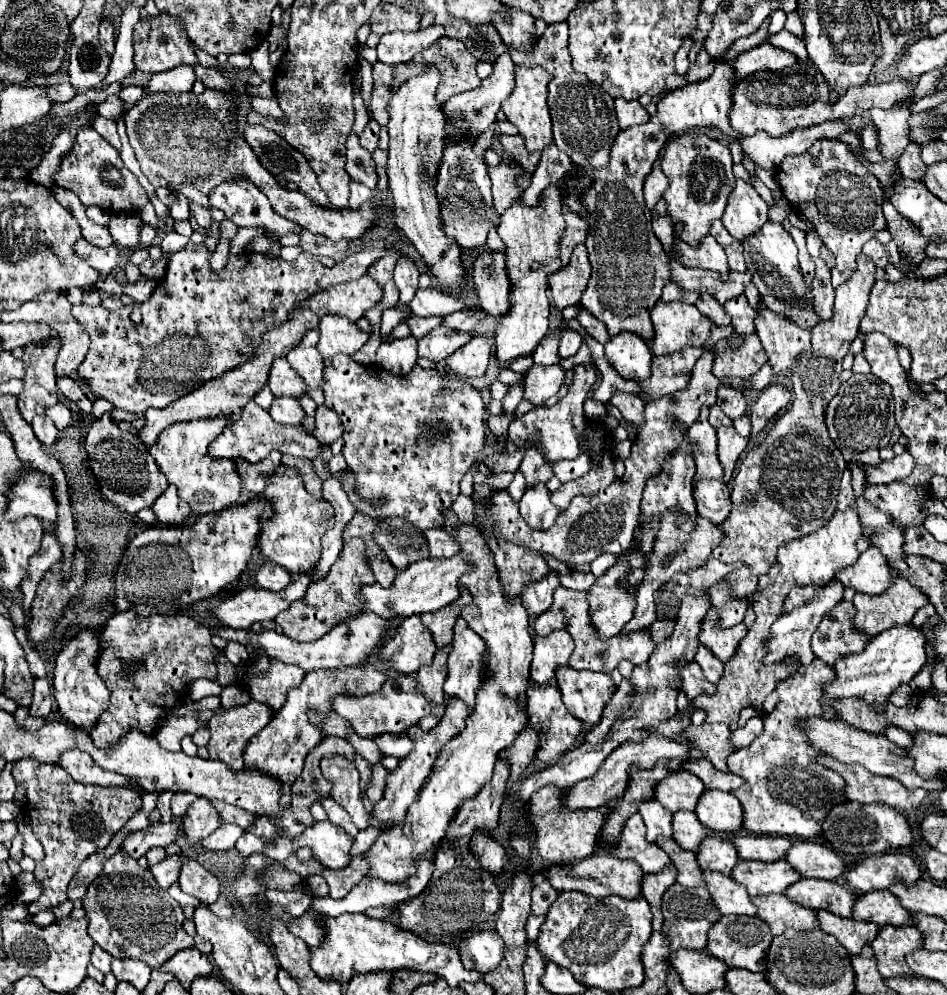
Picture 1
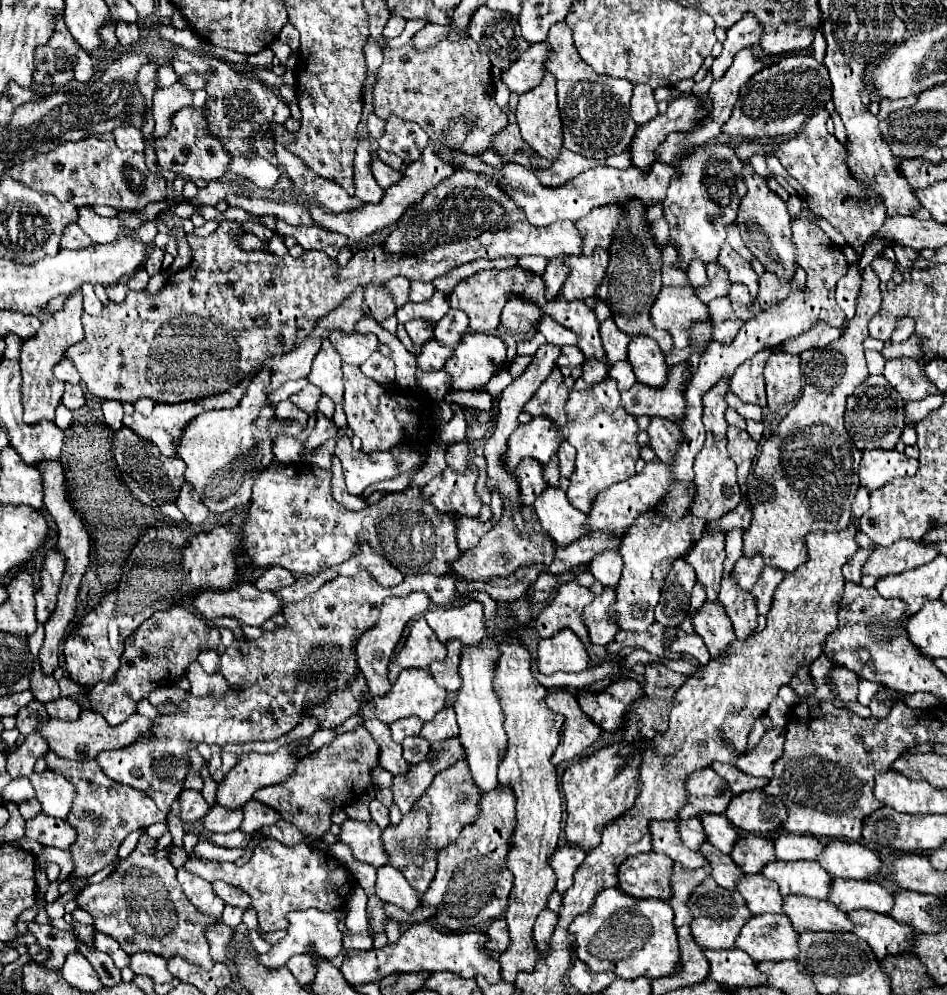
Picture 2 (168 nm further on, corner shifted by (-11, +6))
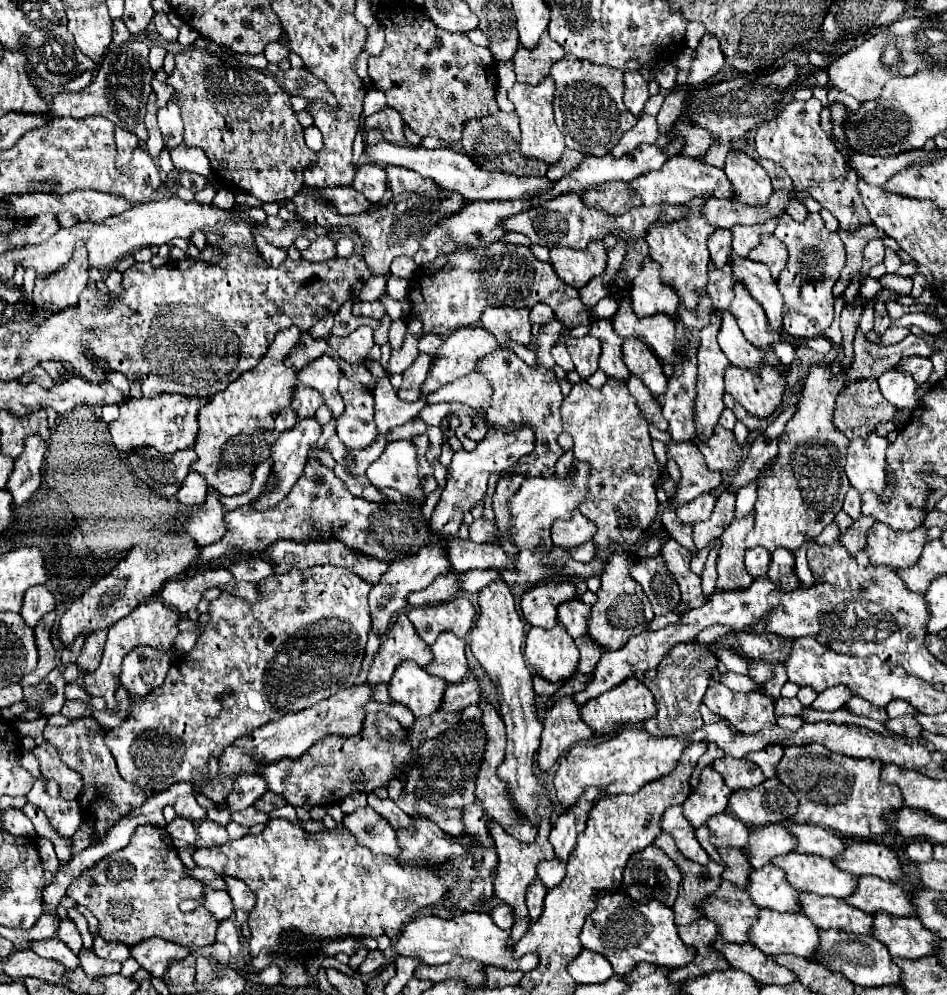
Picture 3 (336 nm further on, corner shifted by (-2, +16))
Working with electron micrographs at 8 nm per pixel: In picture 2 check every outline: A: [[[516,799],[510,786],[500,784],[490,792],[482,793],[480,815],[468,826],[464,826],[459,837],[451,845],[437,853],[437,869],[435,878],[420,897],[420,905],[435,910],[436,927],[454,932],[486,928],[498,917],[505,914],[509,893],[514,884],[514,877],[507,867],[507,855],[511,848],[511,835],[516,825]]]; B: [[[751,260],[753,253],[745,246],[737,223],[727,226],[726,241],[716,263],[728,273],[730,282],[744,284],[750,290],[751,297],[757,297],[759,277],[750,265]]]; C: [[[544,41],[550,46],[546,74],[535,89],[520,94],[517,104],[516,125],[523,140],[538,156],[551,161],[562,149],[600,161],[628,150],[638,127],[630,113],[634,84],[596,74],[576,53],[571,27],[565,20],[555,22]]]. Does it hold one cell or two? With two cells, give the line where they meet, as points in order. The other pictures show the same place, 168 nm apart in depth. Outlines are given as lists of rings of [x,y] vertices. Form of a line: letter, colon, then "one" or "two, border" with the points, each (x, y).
A: one
B: two, border (726, 241), (737, 252), (749, 263)
C: two, border (546, 72), (548, 71), (555, 79), (557, 106), (561, 118), (562, 148)

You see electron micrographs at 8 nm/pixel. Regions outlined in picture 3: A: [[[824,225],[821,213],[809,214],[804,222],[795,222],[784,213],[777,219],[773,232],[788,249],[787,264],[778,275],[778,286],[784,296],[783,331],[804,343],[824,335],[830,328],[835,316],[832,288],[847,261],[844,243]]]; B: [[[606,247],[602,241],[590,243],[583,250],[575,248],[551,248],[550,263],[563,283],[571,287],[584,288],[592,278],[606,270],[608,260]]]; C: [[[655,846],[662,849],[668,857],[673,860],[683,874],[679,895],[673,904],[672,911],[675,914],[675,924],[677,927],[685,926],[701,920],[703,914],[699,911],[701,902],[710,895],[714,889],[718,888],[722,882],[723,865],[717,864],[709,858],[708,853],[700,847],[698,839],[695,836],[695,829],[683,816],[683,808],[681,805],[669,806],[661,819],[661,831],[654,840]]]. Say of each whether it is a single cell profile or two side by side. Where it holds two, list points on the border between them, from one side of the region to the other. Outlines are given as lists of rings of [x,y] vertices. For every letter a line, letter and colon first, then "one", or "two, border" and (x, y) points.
A: one
B: one
C: two, border (661, 831), (669, 833), (673, 837), (675, 846), (692, 861), (706, 864), (710, 858)

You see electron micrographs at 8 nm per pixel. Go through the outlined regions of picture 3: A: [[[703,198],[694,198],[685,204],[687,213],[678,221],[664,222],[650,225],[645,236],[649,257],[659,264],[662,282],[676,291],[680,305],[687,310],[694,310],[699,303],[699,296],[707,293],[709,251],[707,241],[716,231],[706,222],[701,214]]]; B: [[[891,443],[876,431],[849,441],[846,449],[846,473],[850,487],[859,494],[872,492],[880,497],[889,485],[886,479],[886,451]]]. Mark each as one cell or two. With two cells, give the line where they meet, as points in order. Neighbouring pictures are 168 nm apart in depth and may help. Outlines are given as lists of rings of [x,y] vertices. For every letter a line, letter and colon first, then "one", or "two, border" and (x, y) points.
A: one
B: one

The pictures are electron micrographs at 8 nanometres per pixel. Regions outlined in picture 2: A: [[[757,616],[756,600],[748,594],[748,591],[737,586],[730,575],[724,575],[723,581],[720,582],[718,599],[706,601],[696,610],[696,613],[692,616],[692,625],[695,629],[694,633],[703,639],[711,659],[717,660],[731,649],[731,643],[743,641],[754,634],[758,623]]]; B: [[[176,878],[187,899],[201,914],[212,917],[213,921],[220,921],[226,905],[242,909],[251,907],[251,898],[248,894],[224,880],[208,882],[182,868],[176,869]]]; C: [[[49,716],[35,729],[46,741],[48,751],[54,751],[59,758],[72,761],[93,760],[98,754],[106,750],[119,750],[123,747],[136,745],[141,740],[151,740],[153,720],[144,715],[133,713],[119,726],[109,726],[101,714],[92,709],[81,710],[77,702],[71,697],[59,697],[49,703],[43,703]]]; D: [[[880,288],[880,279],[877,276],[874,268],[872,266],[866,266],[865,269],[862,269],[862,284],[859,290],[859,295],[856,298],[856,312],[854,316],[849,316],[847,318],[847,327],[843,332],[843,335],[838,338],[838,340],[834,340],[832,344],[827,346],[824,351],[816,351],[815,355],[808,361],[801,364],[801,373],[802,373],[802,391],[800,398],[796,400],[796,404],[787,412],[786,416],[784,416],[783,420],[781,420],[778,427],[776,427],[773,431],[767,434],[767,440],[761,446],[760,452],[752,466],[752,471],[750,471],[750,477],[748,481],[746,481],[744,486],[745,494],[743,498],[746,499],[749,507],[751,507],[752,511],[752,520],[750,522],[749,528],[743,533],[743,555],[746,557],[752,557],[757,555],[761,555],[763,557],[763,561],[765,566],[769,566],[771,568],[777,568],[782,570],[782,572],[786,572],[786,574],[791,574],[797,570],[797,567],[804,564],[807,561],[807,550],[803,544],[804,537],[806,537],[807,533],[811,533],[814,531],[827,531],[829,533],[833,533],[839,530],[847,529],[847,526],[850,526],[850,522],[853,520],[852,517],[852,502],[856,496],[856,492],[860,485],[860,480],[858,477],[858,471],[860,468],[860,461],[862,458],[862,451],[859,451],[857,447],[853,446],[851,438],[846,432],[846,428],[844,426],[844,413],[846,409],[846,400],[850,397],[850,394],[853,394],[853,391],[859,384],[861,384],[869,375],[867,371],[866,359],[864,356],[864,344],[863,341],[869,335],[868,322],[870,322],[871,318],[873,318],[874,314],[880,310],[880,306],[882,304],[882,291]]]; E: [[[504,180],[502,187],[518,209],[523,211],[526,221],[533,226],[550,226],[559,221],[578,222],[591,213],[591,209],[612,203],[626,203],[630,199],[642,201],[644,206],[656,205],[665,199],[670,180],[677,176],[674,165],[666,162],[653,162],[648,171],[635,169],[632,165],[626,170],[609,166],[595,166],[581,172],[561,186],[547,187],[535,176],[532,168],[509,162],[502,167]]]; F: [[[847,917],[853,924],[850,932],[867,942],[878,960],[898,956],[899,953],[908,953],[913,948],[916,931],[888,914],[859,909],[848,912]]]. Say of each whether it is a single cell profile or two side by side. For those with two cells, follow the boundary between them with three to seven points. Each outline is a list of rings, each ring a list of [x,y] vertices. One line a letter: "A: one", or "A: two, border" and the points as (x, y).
A: two, border (718, 599), (732, 623), (731, 626), (736, 640)
B: two, border (210, 882), (210, 887), (225, 905)
C: two, border (82, 710), (77, 717), (71, 720), (53, 717), (49, 719)
D: one
E: one
F: one

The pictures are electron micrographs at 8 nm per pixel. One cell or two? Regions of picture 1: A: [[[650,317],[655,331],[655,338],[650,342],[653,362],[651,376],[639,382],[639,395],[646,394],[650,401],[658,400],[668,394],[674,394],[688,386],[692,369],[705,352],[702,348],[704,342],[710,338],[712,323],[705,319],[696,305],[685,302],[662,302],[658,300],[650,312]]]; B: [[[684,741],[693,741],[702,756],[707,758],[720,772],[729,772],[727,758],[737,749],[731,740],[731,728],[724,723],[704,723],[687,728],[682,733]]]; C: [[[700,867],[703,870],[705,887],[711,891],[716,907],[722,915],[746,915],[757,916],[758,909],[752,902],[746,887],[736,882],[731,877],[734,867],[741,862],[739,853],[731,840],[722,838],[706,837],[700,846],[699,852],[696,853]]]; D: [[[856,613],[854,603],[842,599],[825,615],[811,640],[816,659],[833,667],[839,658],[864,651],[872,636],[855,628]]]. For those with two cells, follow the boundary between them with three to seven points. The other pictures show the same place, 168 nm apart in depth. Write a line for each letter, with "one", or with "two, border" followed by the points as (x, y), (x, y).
A: two, border (701, 347), (685, 347), (666, 355), (654, 356)
B: one
C: two, border (703, 871), (719, 871), (730, 876)
D: one

